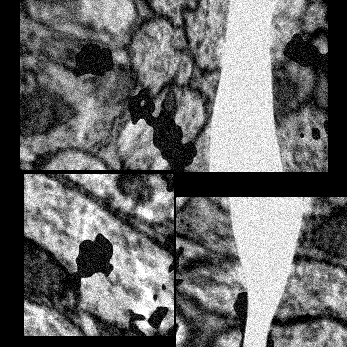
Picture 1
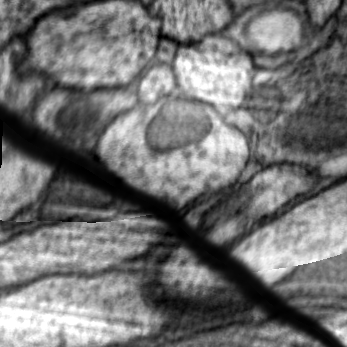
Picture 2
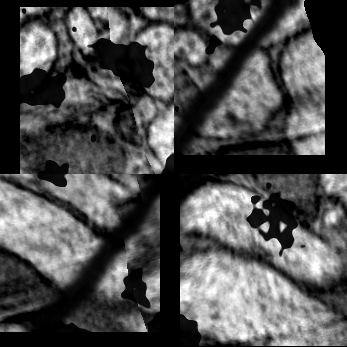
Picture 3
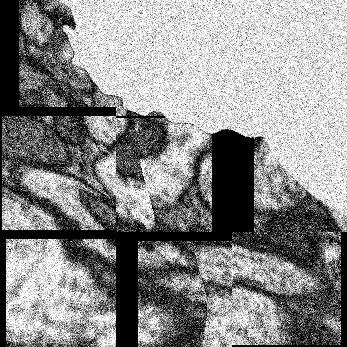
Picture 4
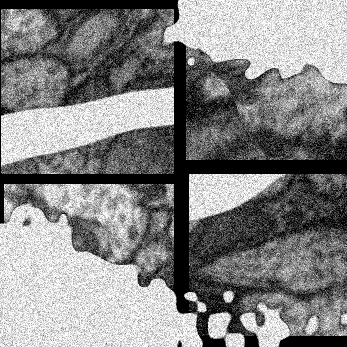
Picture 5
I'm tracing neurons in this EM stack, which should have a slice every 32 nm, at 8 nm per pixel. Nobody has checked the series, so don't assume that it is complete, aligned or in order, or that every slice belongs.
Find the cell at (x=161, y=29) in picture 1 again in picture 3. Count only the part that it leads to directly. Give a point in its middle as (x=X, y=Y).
(x=162, y=60)

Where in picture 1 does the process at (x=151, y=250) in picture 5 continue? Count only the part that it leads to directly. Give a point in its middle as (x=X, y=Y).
(x=180, y=66)

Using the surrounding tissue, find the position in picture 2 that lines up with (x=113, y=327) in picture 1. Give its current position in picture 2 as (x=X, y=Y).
(x=232, y=307)

